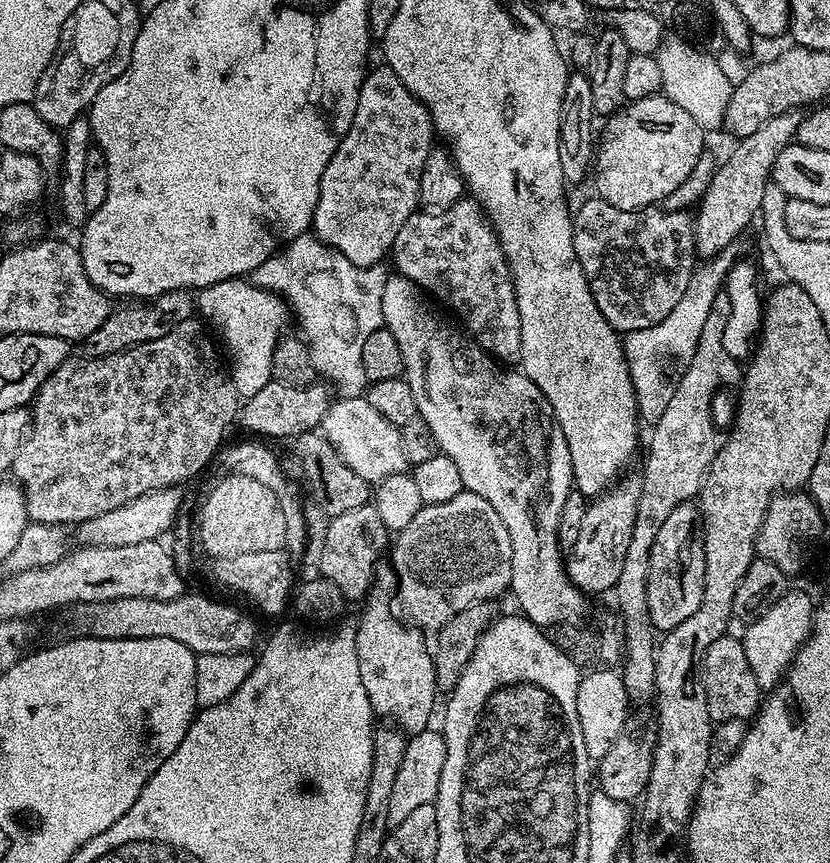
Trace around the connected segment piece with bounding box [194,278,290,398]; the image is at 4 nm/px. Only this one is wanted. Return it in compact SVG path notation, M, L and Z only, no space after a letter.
M244 278L223 280L209 288L199 289L195 297L199 315L209 316L220 327L220 332L232 351L230 375L241 397L258 394L258 390L262 390L262 386L272 380L272 351L282 339L284 323L288 320L288 314L290 315L289 305L284 305L280 300L283 299L277 293L257 287Z

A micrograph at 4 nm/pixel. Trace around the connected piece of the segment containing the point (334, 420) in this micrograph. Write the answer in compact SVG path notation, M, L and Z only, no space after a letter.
M367 397L335 399L320 420L318 432L334 446L343 461L370 484L378 484L390 476L403 475L409 471L410 465L402 450L399 427L386 422L369 404Z

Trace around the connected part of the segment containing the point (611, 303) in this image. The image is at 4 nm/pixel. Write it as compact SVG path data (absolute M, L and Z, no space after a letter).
M595 199L586 201L574 212L572 241L576 260L588 280L596 309L604 316L604 321L620 334L637 332L662 322L662 318L666 318L666 314L678 306L682 294L686 294L686 286L692 281L698 264L693 217L684 212L663 212L660 206L622 210L609 200Z

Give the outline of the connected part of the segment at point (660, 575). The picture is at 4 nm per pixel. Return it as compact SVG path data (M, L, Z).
M695 503L678 505L662 528L650 550L648 576L648 612L653 629L667 633L686 622L699 610L703 590L702 513Z

